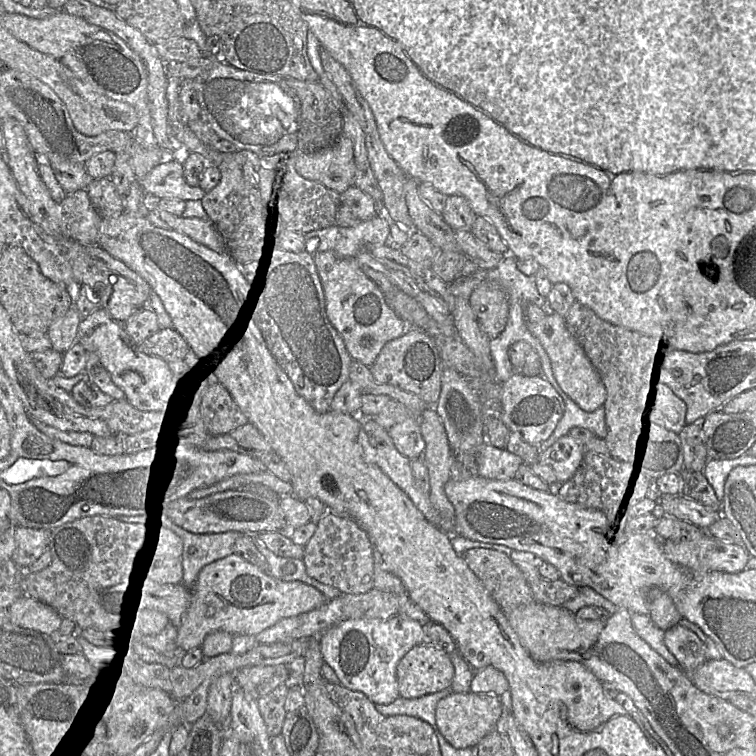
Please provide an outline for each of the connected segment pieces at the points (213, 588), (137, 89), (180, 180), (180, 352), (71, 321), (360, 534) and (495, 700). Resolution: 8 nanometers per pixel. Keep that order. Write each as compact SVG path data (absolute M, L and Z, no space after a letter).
M234 553L199 572L190 604L177 627L176 644L179 650L188 652L201 649L205 638L215 631L256 636L283 619L306 614L327 601L316 588L300 581L276 579Z
M65 10L42 19L5 13L3 24L16 39L54 57L96 92L133 106L139 117L132 132L135 140L144 148L156 146L148 106L147 69L141 58L122 39L100 26L88 23L84 18L70 15Z
M171 159L155 166L141 181L144 191L156 198L201 200L206 193L199 186L189 186L183 177L183 165Z
M160 328L138 345L138 350L150 356L159 357L168 363L182 359L188 352L189 346L174 328Z
M76 303L71 304L67 312L55 320L46 331L51 348L60 353L66 352L77 341L80 321Z
M335 512L324 514L304 547L303 563L307 574L343 594L364 594L374 588L373 544L366 532L352 518Z
M451 693L441 699L436 708L437 726L445 739L455 748L475 747L489 732L503 712L498 696L490 694Z

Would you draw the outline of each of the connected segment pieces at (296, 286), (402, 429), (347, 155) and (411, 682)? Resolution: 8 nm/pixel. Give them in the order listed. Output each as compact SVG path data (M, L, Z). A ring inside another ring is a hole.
M280 249L262 257L236 263L245 278L246 289L266 345L279 366L292 381L297 393L318 413L330 410L338 389L349 380L352 358L338 331L326 315L324 291L317 272L314 255L307 252L291 252Z
M409 417L392 426L387 432L402 455L411 460L422 458L425 441L421 434L418 418Z
M343 131L330 147L314 153L295 152L298 172L306 179L343 193L355 180L354 142Z
M420 643L400 660L396 675L400 697L415 699L450 688L454 665L443 649Z

